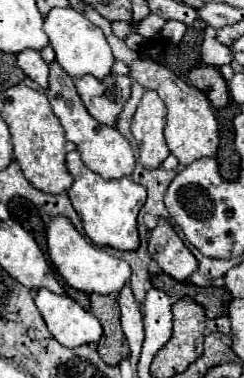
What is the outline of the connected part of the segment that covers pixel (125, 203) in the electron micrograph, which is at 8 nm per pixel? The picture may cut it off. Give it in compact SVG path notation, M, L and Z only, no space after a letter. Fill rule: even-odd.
M74 150L66 156L66 166L74 176L74 184L68 188L68 196L72 200L74 210L84 222L86 236L98 246L112 246L118 250L136 250L140 244L136 216L146 202L146 188L136 184L130 178L104 180L100 174L86 168L80 160L80 154Z

